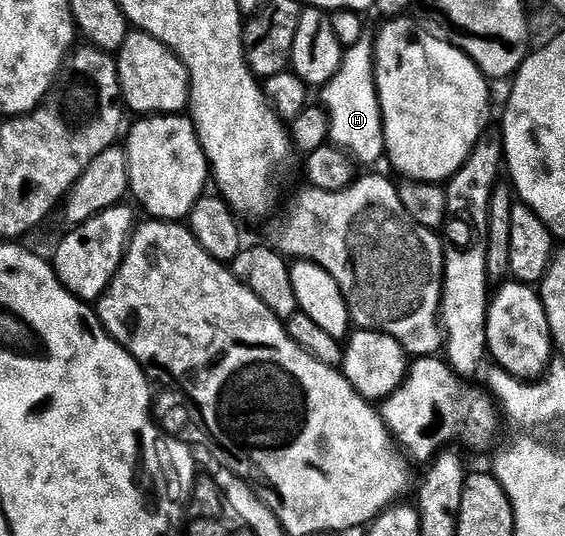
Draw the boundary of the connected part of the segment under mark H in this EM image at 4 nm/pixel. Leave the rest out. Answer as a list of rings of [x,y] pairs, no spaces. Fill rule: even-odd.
[[[362,35],[356,45],[343,52],[336,77],[319,90],[319,102],[330,118],[329,142],[347,151],[360,165],[374,165],[385,156],[386,138],[383,135],[382,107],[374,75],[375,36]]]

